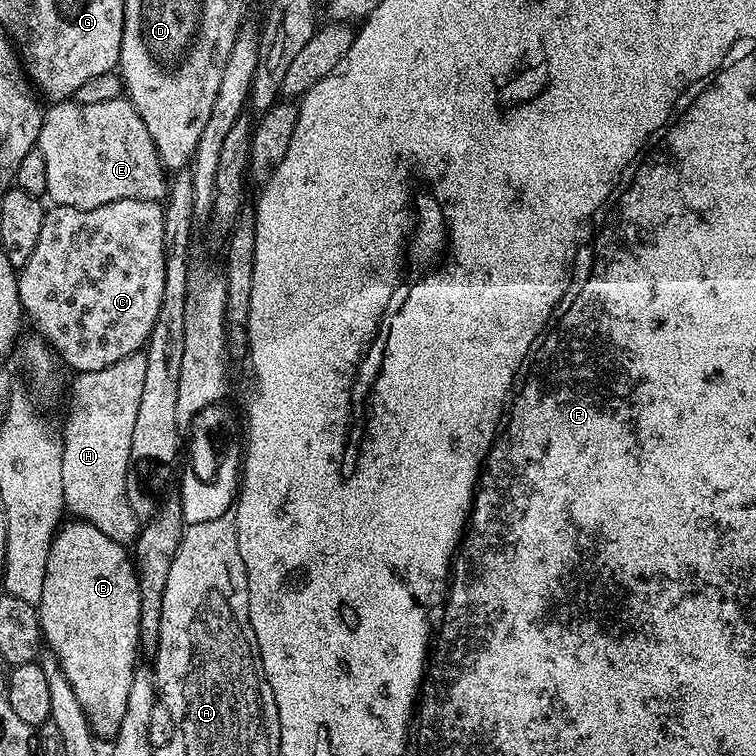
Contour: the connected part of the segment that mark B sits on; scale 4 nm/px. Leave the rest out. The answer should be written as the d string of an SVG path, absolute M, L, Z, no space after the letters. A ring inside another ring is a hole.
M68 518L56 530L56 536L50 546L50 558L46 558L46 579L42 582L42 598L38 605L40 625L44 631L47 647L54 653L56 661L62 666L74 694L78 694L78 702L82 702L82 710L88 716L88 725L97 737L115 737L118 726L122 722L122 714L126 714L126 694L130 694L130 682L134 678L138 667L136 651L141 651L140 643L140 587L136 577L136 566L129 549L123 544L112 541L97 526L77 518Z

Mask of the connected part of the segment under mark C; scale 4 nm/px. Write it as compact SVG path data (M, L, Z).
M119 200L106 206L98 206L83 212L80 208L70 206L52 206L45 211L42 222L42 234L38 234L38 246L34 246L34 254L30 254L30 262L19 269L18 294L24 315L30 321L40 339L46 341L48 347L61 361L64 360L73 368L73 373L102 370L106 366L114 366L122 358L141 351L150 338L150 330L154 330L154 322L158 318L158 310L162 306L162 290L164 289L164 204L154 200Z

